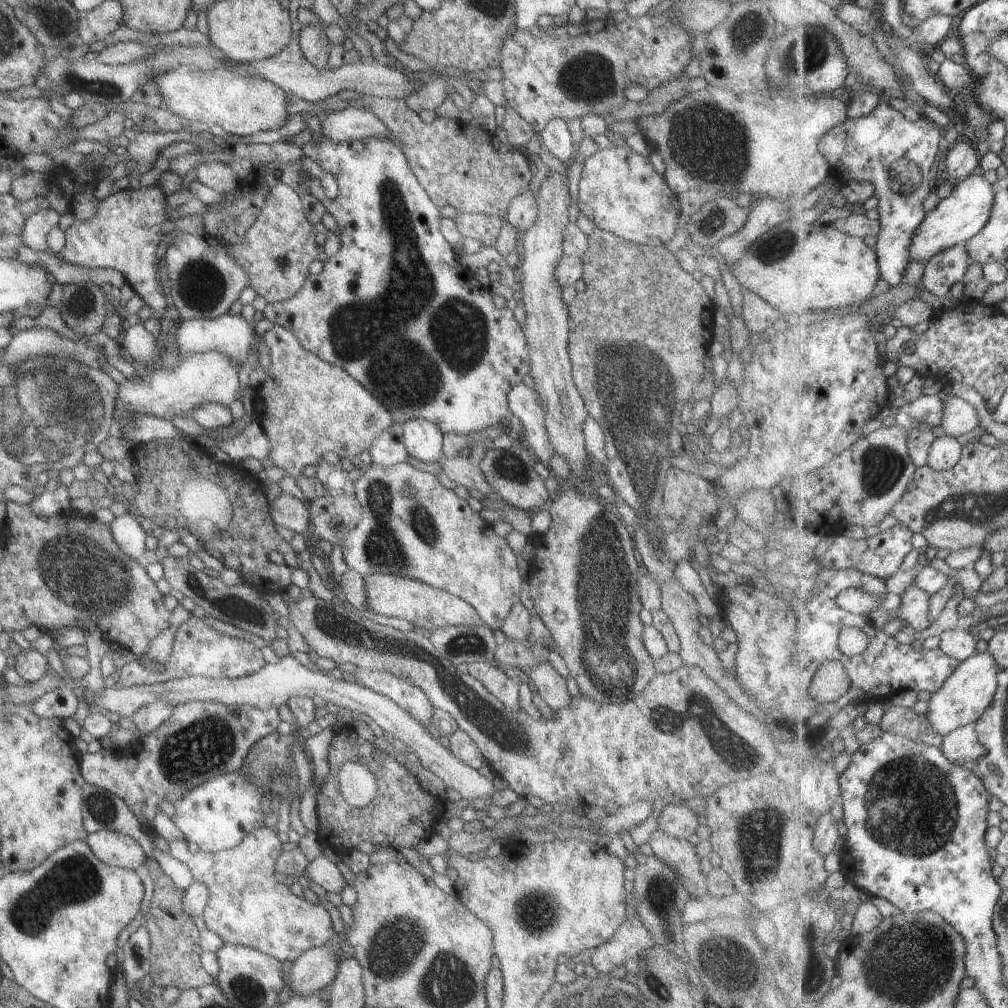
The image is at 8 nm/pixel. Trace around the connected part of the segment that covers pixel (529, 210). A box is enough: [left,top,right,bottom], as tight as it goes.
[503,190,537,235]

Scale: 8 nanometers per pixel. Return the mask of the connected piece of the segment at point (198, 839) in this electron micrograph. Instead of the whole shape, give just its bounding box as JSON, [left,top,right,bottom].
[169,770,264,853]

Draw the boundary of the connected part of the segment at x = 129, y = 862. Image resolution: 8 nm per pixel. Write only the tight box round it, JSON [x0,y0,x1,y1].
[84,831,147,871]

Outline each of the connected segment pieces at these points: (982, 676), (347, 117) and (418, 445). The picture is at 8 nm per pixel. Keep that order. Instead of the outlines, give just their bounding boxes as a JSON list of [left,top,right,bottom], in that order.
[[927,651,999,738],[320,107,396,143],[401,419,442,462]]

